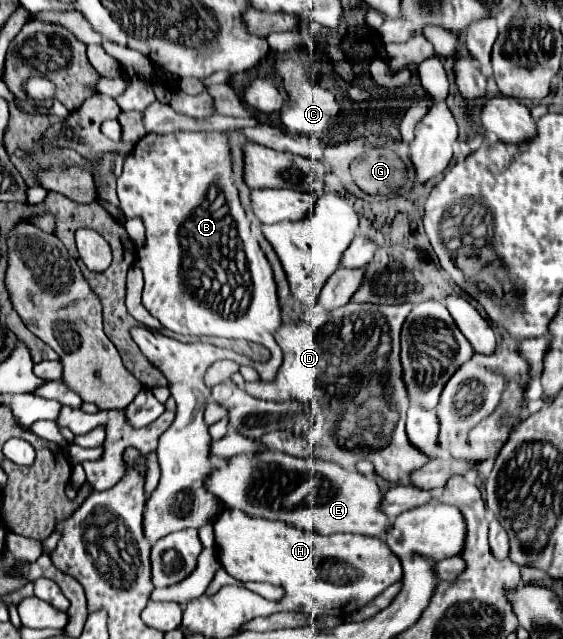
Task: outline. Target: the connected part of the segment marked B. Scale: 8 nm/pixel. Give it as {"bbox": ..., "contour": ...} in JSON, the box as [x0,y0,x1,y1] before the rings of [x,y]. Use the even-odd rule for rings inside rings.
{"bbox":[116,130,282,380],"contour":[[[180,130],[180,132],[170,132],[164,136],[158,134],[146,134],[142,140],[136,142],[134,150],[126,156],[126,164],[124,164],[124,172],[116,182],[116,192],[118,192],[118,200],[122,206],[122,212],[126,218],[134,218],[140,216],[146,228],[146,244],[144,248],[140,248],[140,252],[136,254],[136,266],[142,270],[144,274],[144,290],[142,290],[142,304],[144,308],[148,308],[148,312],[152,316],[156,316],[164,328],[176,332],[176,334],[184,334],[184,336],[220,336],[220,338],[230,338],[230,340],[248,340],[248,342],[260,342],[270,350],[270,360],[266,362],[254,362],[250,358],[246,358],[246,364],[252,366],[262,380],[272,380],[278,366],[282,364],[282,352],[278,348],[278,344],[274,342],[274,332],[280,328],[282,318],[280,318],[280,304],[278,304],[278,294],[276,294],[276,282],[272,276],[272,268],[268,258],[264,256],[260,244],[256,242],[252,230],[250,230],[250,222],[246,212],[242,210],[242,204],[234,192],[236,184],[232,178],[232,158],[230,158],[230,140],[224,132],[188,132],[188,130]]]}

